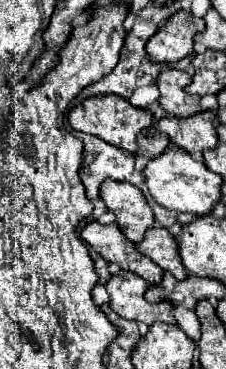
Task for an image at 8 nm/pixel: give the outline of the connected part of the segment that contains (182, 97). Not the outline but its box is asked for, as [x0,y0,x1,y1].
[156,68,200,116]

